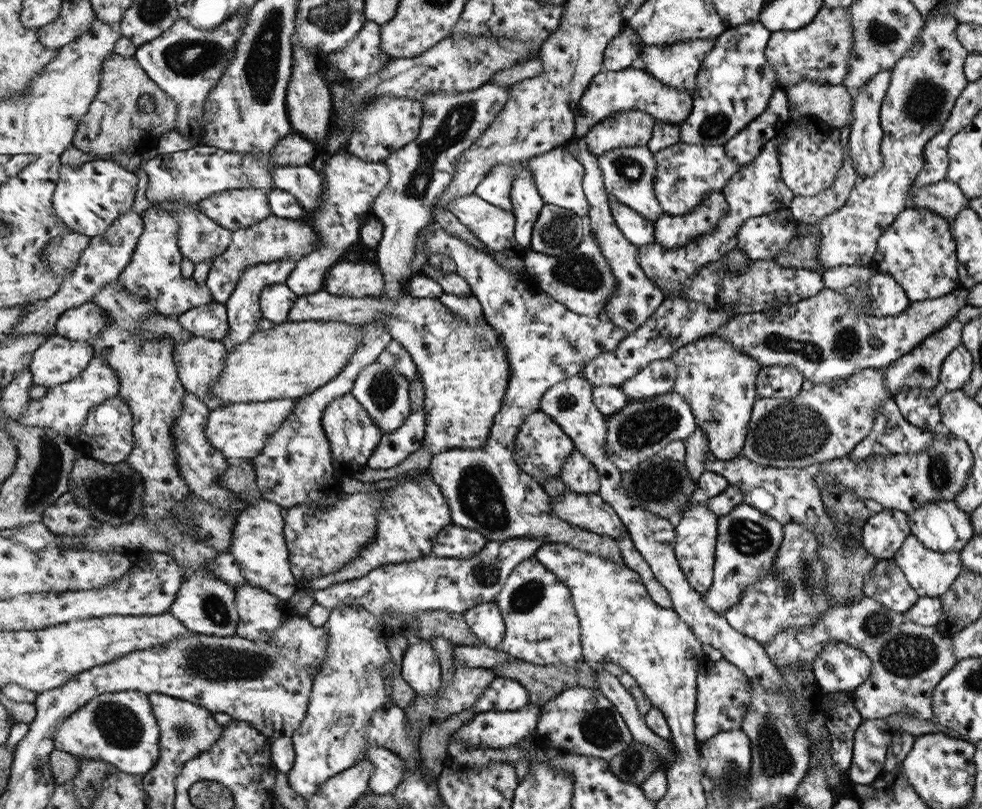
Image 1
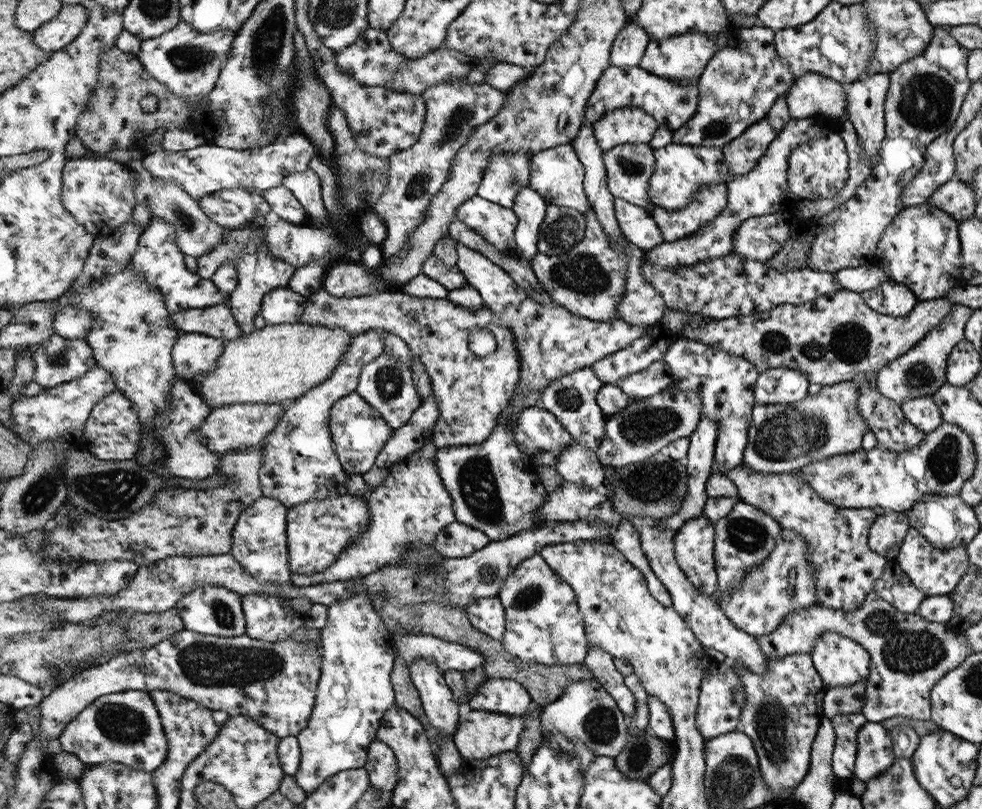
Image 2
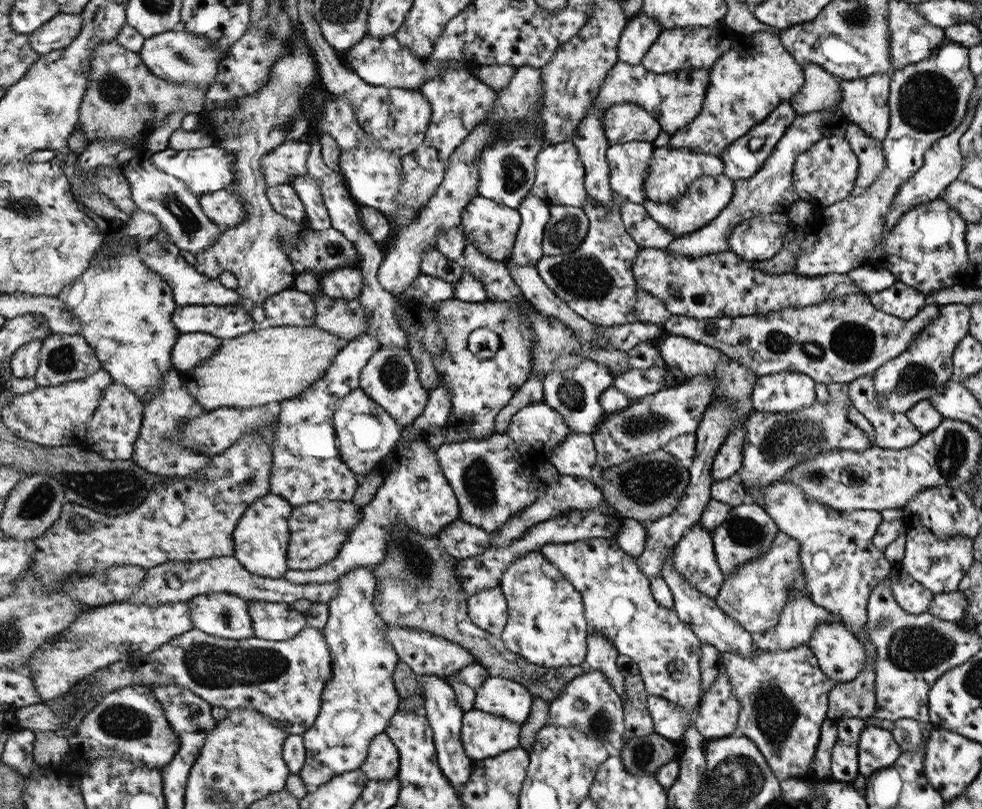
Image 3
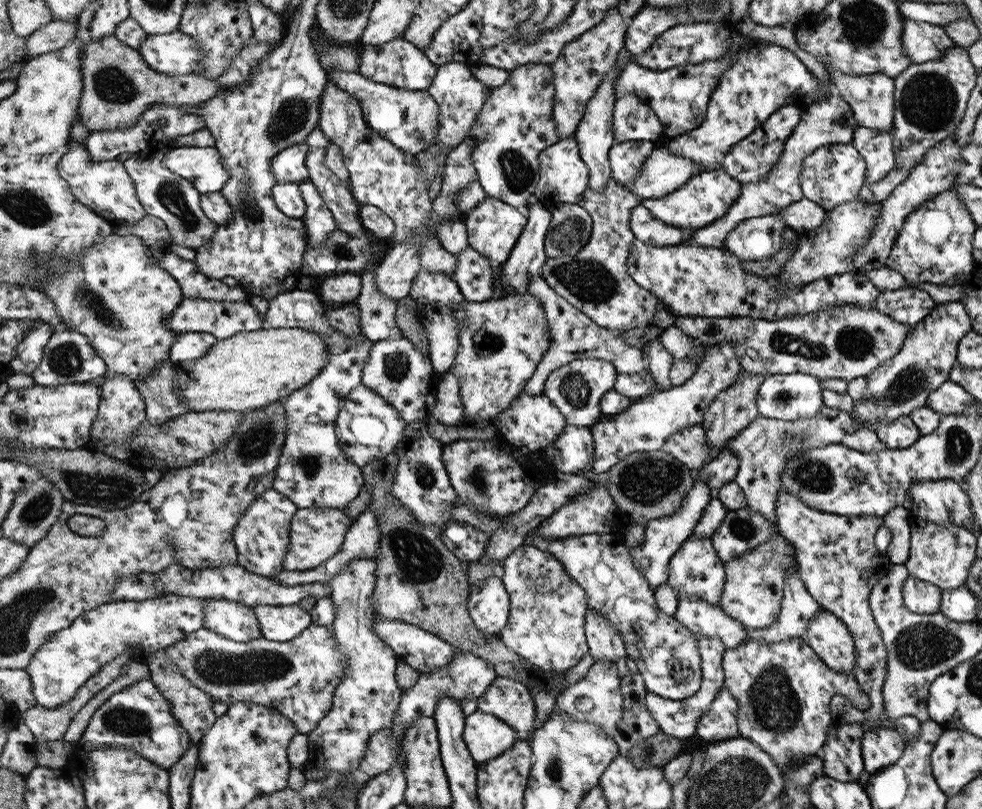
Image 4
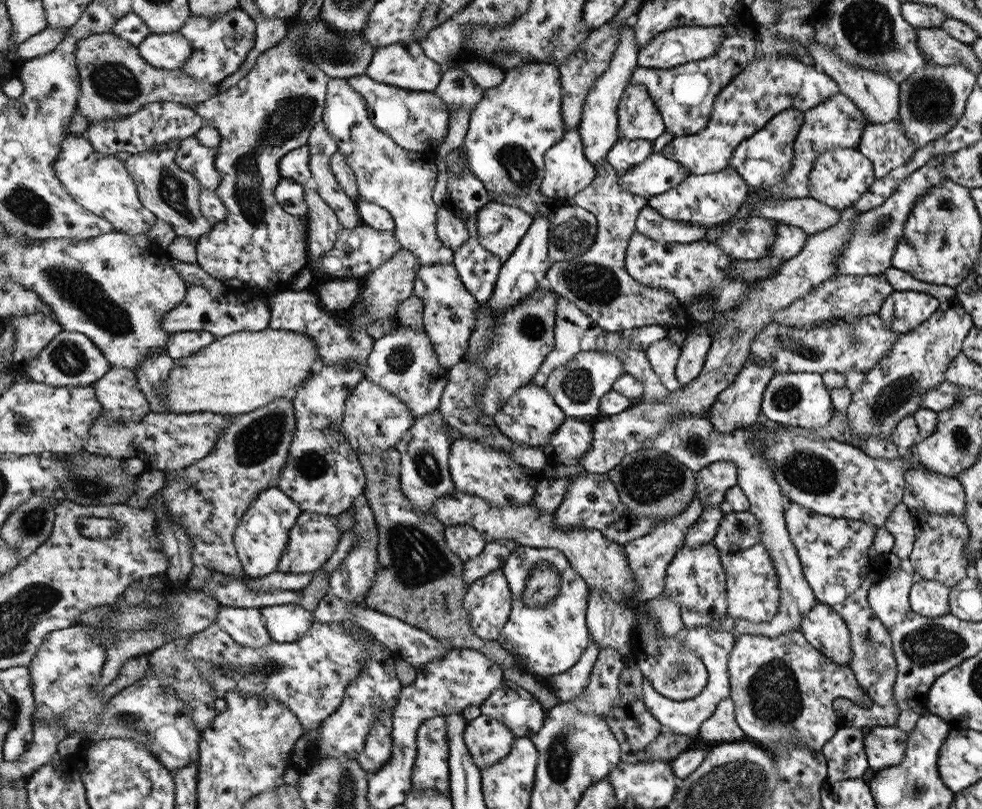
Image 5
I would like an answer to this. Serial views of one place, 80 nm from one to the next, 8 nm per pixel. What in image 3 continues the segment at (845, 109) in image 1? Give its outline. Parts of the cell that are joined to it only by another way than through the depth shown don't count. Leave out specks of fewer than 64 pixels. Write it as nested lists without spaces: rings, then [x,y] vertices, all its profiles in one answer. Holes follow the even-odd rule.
[[[814,63],[804,67],[804,72],[807,74],[807,84],[789,101],[798,115],[832,110],[840,104],[842,87],[834,75]]]

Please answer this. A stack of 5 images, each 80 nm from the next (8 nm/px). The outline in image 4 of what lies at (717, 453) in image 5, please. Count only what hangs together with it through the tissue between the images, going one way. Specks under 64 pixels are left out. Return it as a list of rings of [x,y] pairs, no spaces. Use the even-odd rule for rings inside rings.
[[[825,405],[816,418],[804,418],[804,420],[772,420],[759,415],[747,429],[722,447],[722,450],[730,450],[732,454],[736,454],[736,458],[740,460],[735,482],[747,497],[747,505],[771,520],[775,530],[773,537],[781,536],[777,527],[775,506],[778,494],[783,488],[780,484],[780,473],[784,471],[785,464],[798,451],[820,449],[827,445],[848,446],[864,454],[888,450],[874,429],[861,427],[860,423],[857,423],[846,411],[828,408]],[[703,423],[672,435],[661,449],[684,463],[693,472],[700,471],[704,462],[712,461],[707,431],[704,431]],[[796,560],[787,570],[783,586],[781,613],[775,624],[762,629],[750,629],[744,626],[748,636],[760,642],[782,642],[791,638],[804,639],[809,622],[819,616],[822,607],[812,598],[807,585],[798,575]]]

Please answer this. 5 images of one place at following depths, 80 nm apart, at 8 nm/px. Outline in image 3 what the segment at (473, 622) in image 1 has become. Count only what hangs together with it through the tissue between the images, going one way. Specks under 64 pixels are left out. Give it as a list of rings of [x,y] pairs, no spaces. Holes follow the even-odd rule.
[[[500,585],[469,597],[467,610],[476,626],[490,635],[500,636],[507,626],[507,602]]]

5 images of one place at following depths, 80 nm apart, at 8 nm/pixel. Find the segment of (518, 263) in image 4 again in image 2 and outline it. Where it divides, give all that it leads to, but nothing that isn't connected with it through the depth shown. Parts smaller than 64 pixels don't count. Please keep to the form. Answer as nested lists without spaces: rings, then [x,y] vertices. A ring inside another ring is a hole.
[[[528,185],[519,190],[512,211],[516,214],[514,256],[530,262],[537,252],[538,233],[547,214],[547,202]]]

